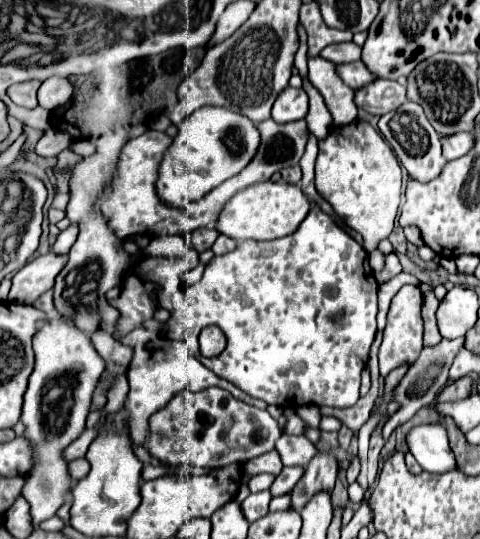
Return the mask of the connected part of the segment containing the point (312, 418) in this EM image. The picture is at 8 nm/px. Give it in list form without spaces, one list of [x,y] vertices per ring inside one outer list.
[[[299,406],[297,412],[309,420],[309,426],[311,428],[317,428],[319,430],[319,422],[321,422],[321,410],[317,406]]]

